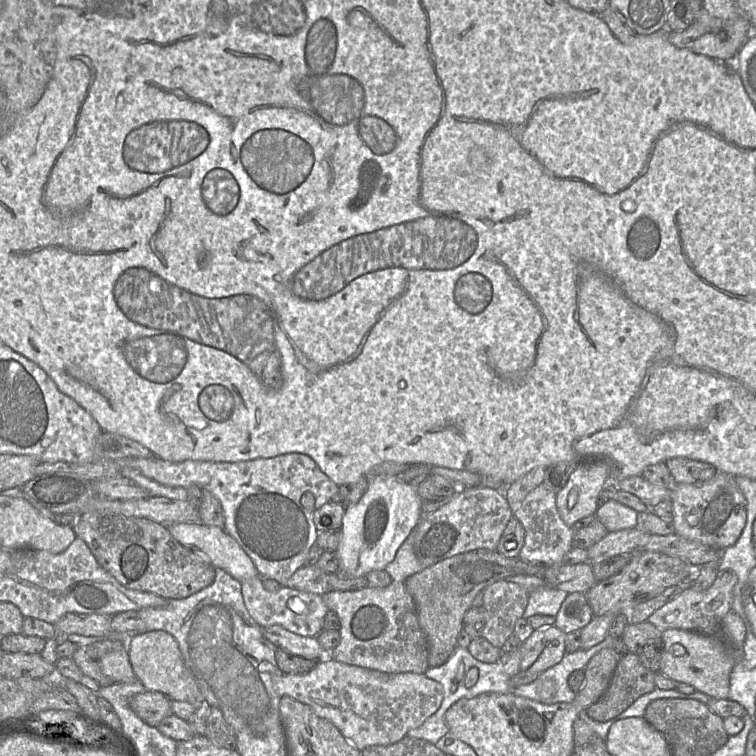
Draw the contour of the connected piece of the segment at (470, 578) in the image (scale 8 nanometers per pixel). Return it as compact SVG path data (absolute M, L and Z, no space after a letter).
M479 549L444 559L424 568L404 582L413 598L420 628L428 642L428 665L439 667L452 656L463 629L463 618L476 595L493 583L513 576L529 575L543 579L547 566L517 558L507 558L497 551Z

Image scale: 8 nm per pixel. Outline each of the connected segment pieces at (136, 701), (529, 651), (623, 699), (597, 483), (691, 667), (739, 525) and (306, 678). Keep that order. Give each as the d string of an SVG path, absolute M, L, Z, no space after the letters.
M144 691L130 698L130 708L150 726L157 725L172 714L171 700L158 691Z
M555 625L536 629L521 644L520 671L543 673L558 664L566 654L566 634Z
M628 651L621 655L604 695L586 713L598 722L606 722L655 688L654 672L642 664L637 654Z
M579 464L566 485L556 494L558 512L569 527L588 515L595 514L600 505L600 493L611 475L608 465Z
M732 610L723 618L720 633L716 636L683 629L664 630L662 631L660 672L673 680L692 685L712 699L728 699L730 675L737 659L742 659L745 638L744 622Z
M724 472L697 484L674 484L670 501L674 512L675 533L723 551L739 539L747 519L746 499L736 477Z
M329 655L318 661L306 674L283 673L275 682L280 696L289 696L310 706L320 717L333 723L342 735L359 751L369 746L394 744L403 739L410 730L421 726L440 707L444 698L442 685L424 674L385 673L365 667L344 664Z

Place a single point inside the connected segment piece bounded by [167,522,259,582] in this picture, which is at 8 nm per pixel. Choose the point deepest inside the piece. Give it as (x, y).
(214, 544)

